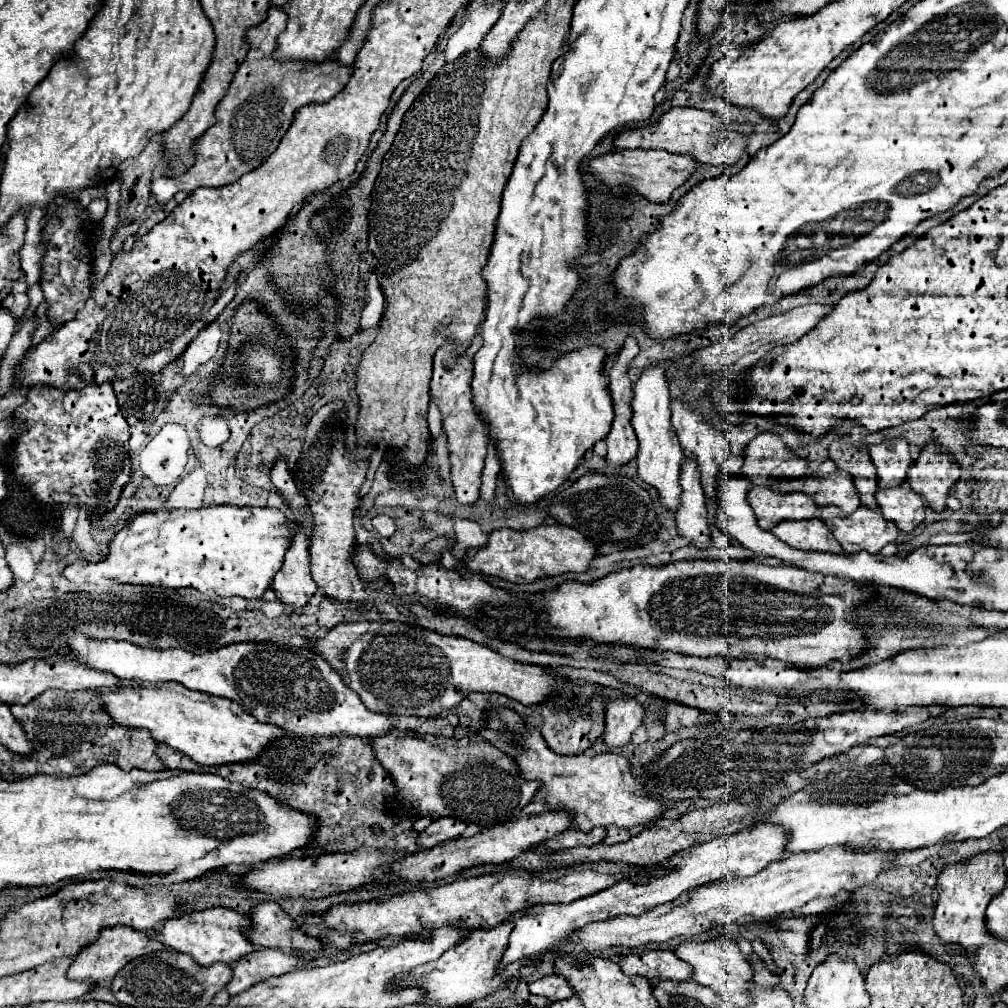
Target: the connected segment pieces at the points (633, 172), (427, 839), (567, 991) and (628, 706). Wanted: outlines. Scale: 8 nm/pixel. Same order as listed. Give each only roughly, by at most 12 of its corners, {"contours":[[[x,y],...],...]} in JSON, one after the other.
{"contours":[[[620,150],[590,162],[604,184],[668,202],[700,162],[666,150]],[[438,818],[416,836],[420,848],[432,848],[462,836],[462,820]],[[556,974],[532,982],[530,992],[548,1002],[574,996],[566,978]],[[634,694],[606,704],[608,746],[628,744],[644,720],[644,704]]]}

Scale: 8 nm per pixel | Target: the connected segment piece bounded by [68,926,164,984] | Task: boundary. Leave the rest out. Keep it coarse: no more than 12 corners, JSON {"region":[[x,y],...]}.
{"region":[[128,926],[104,928],[72,956],[68,978],[108,984],[138,956],[164,948]]}

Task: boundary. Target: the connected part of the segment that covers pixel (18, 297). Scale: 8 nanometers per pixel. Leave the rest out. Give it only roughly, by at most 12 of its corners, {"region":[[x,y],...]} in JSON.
{"region":[[26,292],[14,294],[12,312],[16,318],[22,318],[30,306]]}

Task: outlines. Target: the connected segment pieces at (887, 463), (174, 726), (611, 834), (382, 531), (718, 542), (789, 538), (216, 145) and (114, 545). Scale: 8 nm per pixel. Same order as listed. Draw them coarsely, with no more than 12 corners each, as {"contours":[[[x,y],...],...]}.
{"contours":[[[902,436],[872,444],[868,450],[878,470],[880,488],[906,480],[912,464]],[[162,682],[100,690],[108,716],[202,766],[286,732],[234,700]],[[608,828],[604,844],[620,844],[630,840],[624,828]],[[374,516],[372,526],[380,536],[392,536],[396,524],[390,516]],[[712,524],[712,546],[726,548],[730,536]],[[818,518],[786,520],[772,532],[800,550],[842,552]],[[286,12],[248,30],[248,56],[194,142],[192,168],[152,180],[156,208],[226,186],[276,150],[298,108],[352,68],[274,60]],[[278,508],[136,514],[64,578],[260,598],[292,520]]]}

